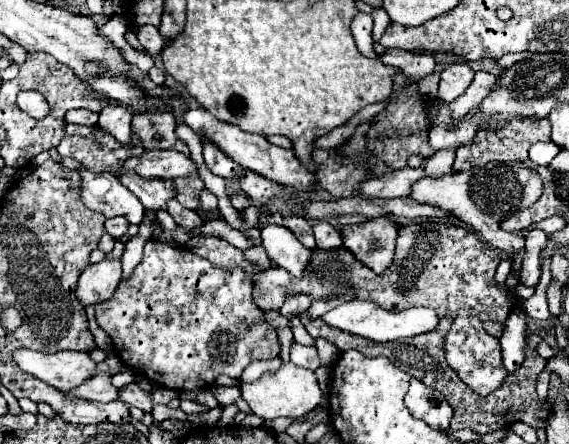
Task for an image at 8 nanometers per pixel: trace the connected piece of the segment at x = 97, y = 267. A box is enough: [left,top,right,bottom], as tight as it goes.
[75,258,121,308]

